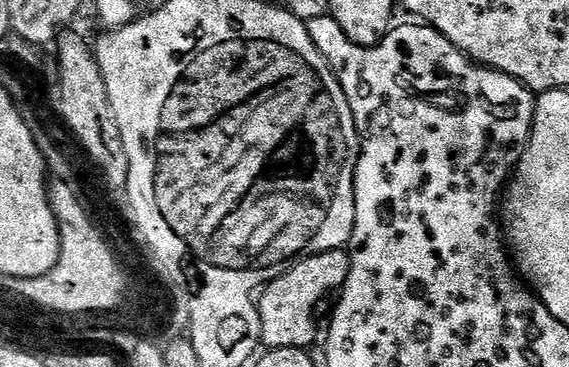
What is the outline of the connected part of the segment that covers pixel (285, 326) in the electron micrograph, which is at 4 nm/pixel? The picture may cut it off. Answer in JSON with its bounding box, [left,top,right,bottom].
[256,250,352,351]

